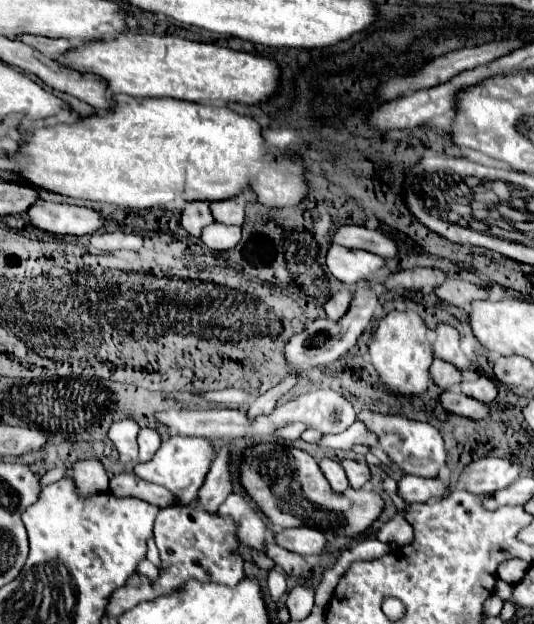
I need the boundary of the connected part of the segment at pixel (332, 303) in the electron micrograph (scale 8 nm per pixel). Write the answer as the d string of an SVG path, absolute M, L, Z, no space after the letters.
M340 289L338 293L334 293L326 305L324 305L324 311L328 315L328 319L340 319L340 315L346 311L346 307L350 305L350 299L352 299L352 291L350 289Z

